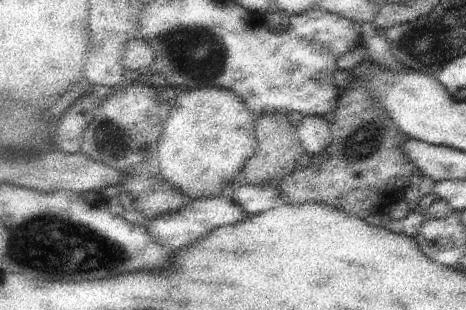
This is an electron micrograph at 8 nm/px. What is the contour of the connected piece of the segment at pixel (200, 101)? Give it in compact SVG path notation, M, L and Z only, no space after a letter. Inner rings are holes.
M216 86L194 87L180 92L177 100L168 108L158 141L159 165L164 178L186 198L202 199L218 197L228 182L240 176L252 160L257 149L255 137L256 116L246 108L243 100L232 90Z

